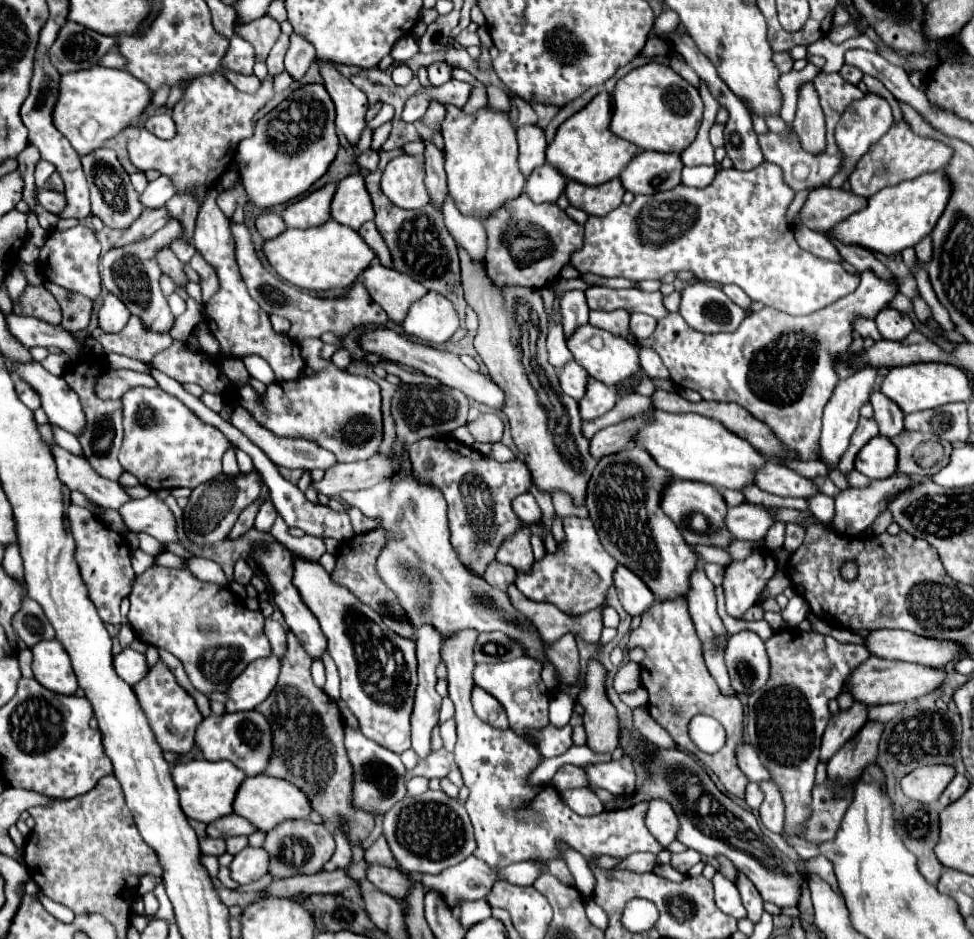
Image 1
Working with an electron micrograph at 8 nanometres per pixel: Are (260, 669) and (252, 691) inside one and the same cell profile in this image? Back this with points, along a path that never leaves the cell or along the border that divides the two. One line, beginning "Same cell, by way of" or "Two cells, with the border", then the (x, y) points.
Same cell, by way of (258, 687)

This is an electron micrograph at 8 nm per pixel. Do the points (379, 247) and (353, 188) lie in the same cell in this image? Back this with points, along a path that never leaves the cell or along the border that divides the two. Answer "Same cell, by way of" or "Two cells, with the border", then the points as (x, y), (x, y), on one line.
Two cells, with the border (357, 231), (358, 229), (360, 229), (360, 227), (362, 227), (362, 225), (364, 225), (364, 223), (367, 223), (368, 221), (373, 221)

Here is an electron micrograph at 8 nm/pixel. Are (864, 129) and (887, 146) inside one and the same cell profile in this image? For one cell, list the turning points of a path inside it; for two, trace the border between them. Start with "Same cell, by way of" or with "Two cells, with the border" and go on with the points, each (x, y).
Two cells, with the border (848, 180), (849, 174), (854, 171), (858, 161), (874, 143), (877, 143), (890, 130), (894, 122)

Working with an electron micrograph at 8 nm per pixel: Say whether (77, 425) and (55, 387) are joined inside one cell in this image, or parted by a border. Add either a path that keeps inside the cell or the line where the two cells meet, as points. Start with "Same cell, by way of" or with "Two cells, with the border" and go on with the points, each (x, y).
Same cell, by way of (65, 408)

